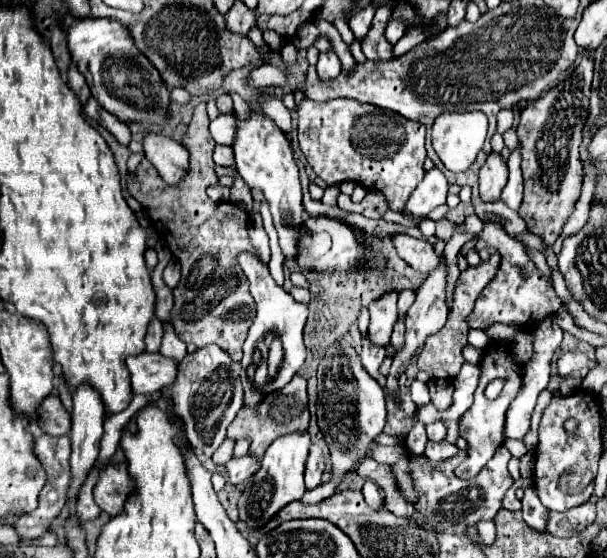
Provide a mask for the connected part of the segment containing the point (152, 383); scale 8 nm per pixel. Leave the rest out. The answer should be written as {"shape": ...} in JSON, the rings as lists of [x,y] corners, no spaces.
{"shape":[[[142,352],[128,356],[128,370],[132,376],[132,394],[154,396],[166,390],[176,380],[176,362],[160,352]]]}

